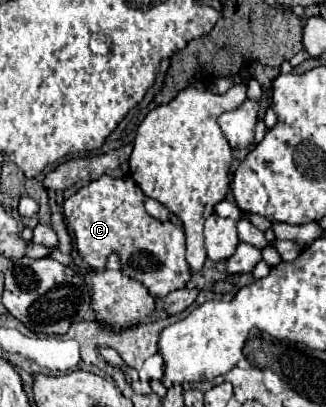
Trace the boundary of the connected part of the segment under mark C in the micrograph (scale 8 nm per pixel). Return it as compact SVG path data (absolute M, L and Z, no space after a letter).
M101 176L77 194L65 200L63 210L67 226L75 232L77 250L91 268L103 268L111 252L121 256L125 274L143 282L153 296L165 298L169 292L183 288L191 278L185 262L185 232L171 220L155 220L145 210L145 192L131 176Z

